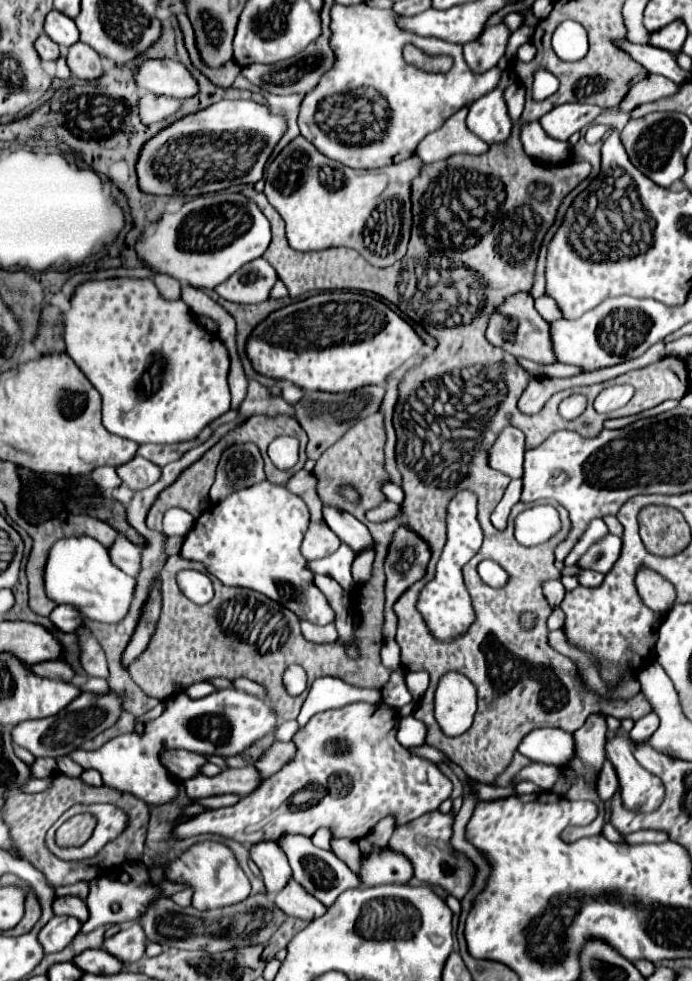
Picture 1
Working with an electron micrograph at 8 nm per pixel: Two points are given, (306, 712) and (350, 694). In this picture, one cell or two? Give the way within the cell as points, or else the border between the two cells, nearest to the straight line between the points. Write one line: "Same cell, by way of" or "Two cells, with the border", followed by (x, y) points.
Same cell, by way of (328, 696)

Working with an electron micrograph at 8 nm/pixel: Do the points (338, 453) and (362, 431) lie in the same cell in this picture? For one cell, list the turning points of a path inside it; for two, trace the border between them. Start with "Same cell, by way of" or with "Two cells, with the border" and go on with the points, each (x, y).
Same cell, by way of (350, 439)

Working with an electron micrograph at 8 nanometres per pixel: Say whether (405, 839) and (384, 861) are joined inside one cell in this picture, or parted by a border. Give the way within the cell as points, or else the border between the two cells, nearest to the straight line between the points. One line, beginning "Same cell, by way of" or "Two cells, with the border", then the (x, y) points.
Two cells, with the border (386, 848), (398, 852), (399, 854), (403, 854), (405, 858), (408, 858), (409, 862), (411, 862), (411, 864), (413, 865), (414, 876)

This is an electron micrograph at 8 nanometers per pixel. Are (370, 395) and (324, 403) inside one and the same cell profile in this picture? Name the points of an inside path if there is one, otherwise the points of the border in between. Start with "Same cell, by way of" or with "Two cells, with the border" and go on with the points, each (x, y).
Same cell, by way of (347, 401)

